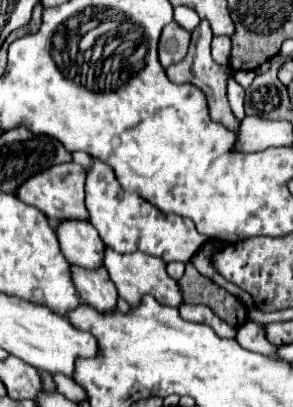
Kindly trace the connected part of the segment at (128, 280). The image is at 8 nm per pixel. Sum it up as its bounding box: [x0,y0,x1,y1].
[104,247,182,307]

